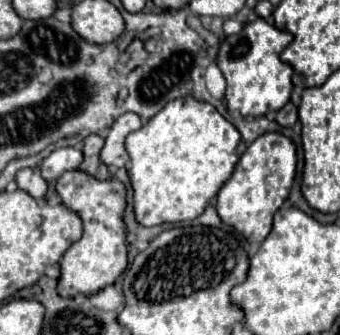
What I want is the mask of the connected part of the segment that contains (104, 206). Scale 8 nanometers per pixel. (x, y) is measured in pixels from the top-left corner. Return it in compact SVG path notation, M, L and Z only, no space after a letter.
M67 171L57 181L57 193L71 211L79 213L83 219L83 237L73 243L61 257L61 277L57 291L63 297L75 297L77 293L93 295L103 287L117 281L117 277L127 269L127 231L123 223L123 213L127 207L127 189L117 179L99 181L85 171Z

